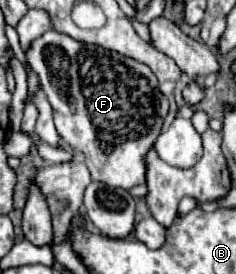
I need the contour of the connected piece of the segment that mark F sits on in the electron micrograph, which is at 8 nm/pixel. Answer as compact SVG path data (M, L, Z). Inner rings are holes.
M45 31L39 39L35 39L27 51L27 61L39 75L41 87L55 111L55 127L59 137L83 157L91 177L119 189L131 189L145 183L145 155L161 135L163 121L169 113L169 99L159 91L153 71L117 51L81 43L57 31Z

